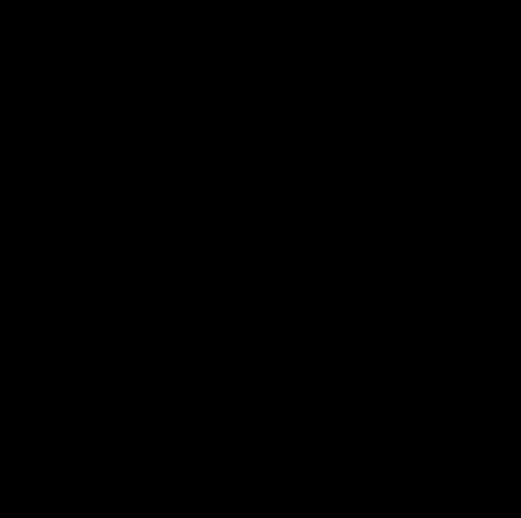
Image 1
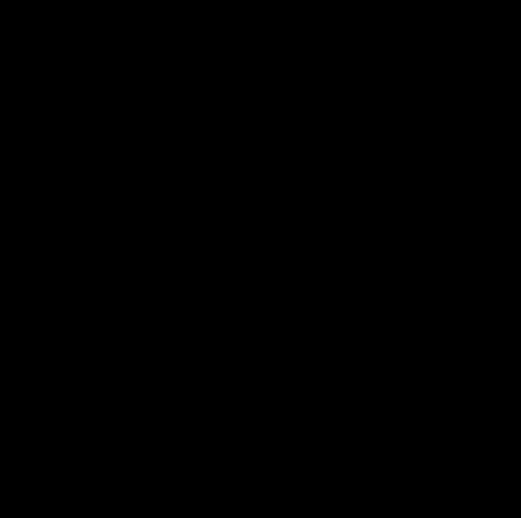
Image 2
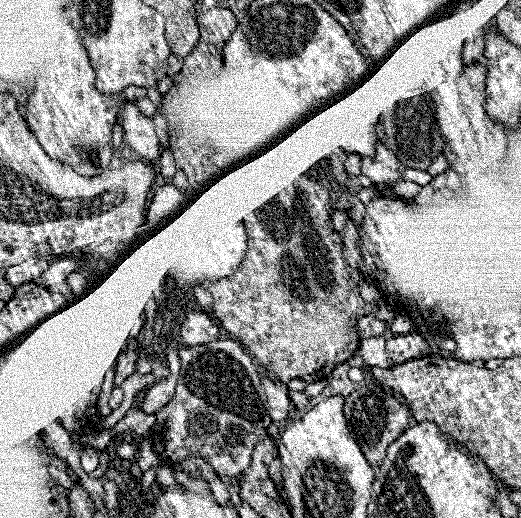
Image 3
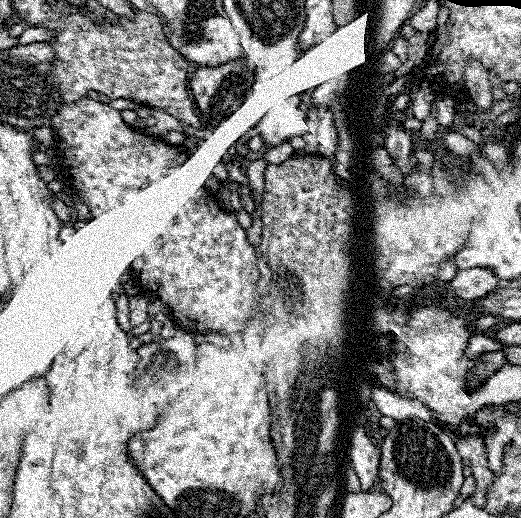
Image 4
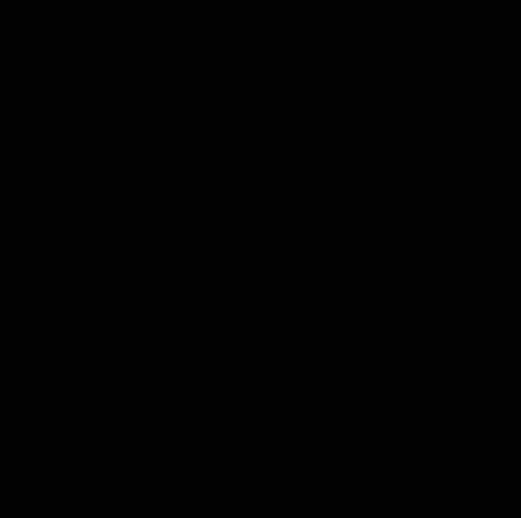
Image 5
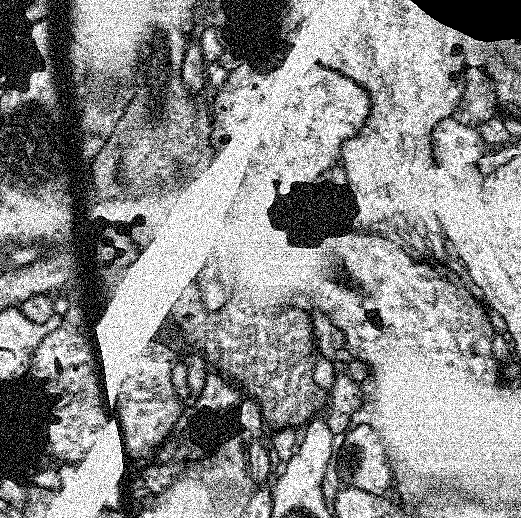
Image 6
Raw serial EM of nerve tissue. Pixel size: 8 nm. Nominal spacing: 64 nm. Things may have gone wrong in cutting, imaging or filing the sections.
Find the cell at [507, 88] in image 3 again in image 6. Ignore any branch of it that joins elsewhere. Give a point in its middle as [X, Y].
[459, 148]

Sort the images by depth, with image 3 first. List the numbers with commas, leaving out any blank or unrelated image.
3, 4, 6

